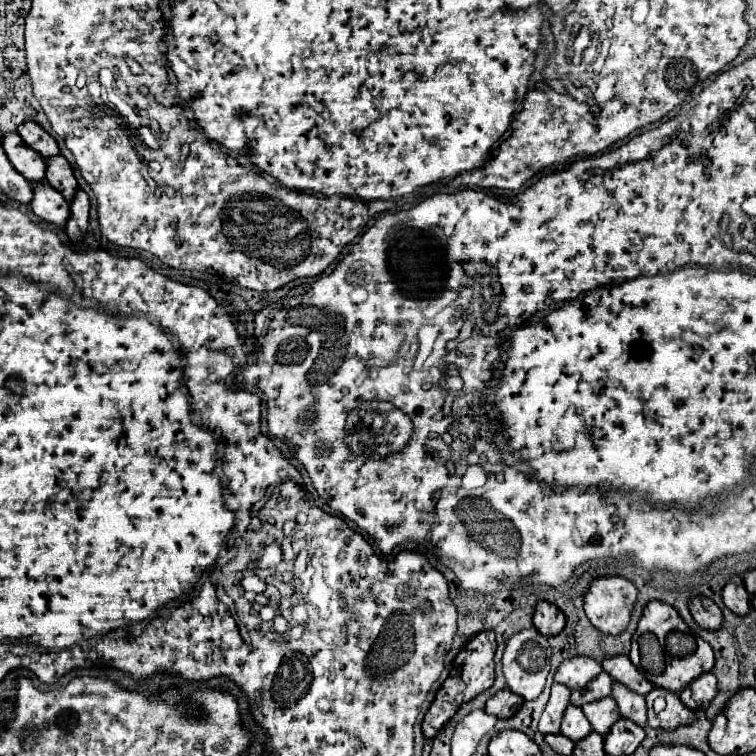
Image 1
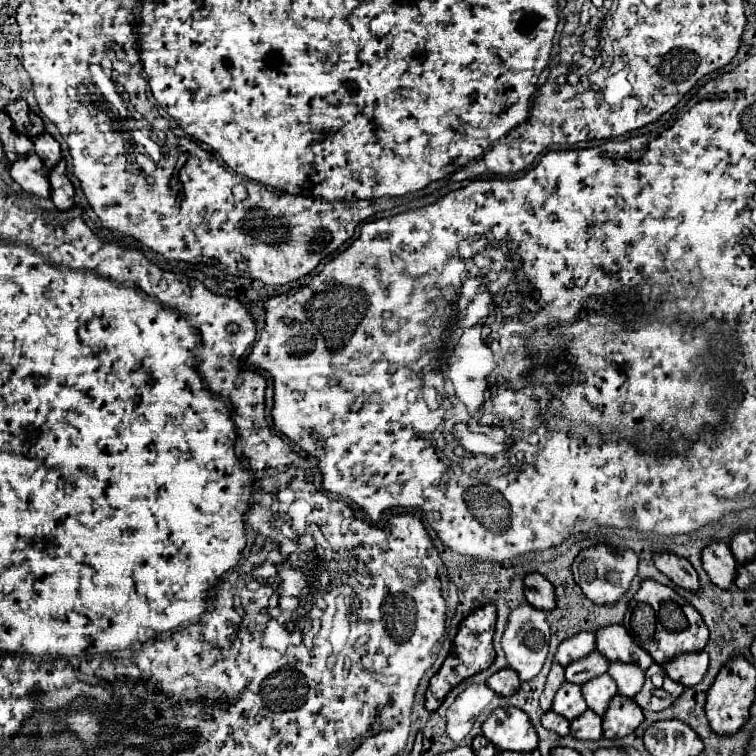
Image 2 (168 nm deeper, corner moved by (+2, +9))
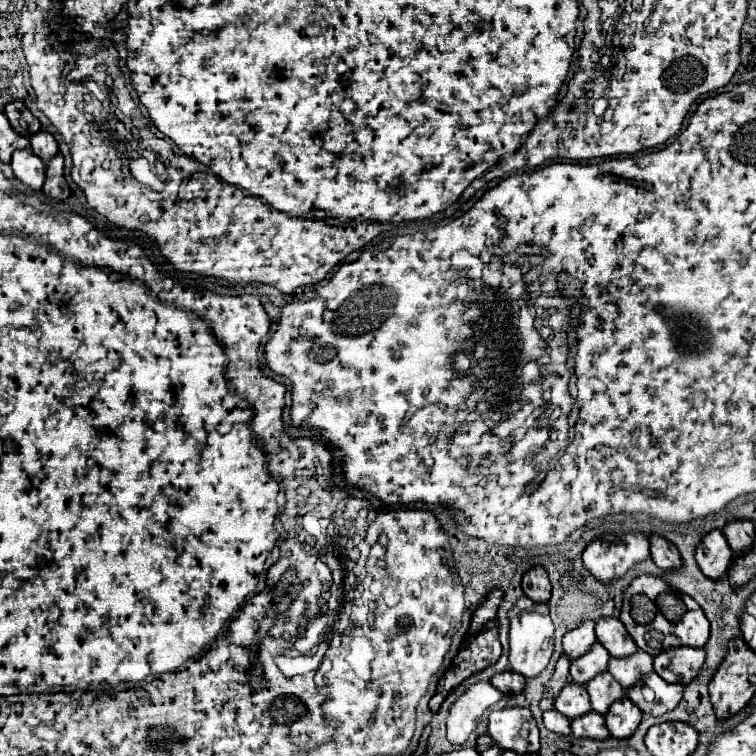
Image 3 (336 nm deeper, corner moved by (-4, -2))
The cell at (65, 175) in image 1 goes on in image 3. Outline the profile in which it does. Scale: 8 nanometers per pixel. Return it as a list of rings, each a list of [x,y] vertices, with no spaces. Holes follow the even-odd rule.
[[[43,129],[37,131],[37,135],[31,135],[29,137],[29,143],[31,143],[33,153],[39,155],[43,161],[49,161],[59,151],[55,137],[49,131],[43,131]]]

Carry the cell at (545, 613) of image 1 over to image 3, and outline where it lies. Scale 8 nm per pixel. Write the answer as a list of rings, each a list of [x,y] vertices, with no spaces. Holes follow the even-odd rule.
[[[533,567],[523,575],[521,587],[525,591],[525,595],[533,601],[549,601],[551,597],[551,583],[547,577],[547,571],[543,567]]]

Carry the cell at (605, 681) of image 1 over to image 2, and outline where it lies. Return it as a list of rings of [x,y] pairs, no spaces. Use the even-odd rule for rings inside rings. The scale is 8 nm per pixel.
[[[597,650],[591,652],[585,660],[577,660],[573,664],[569,664],[565,668],[565,678],[571,684],[579,684],[583,686],[585,682],[605,674],[609,668],[609,660],[605,660],[605,656],[601,656]]]

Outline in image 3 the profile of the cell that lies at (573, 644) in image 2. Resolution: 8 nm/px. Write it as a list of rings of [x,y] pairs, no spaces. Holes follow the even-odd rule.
[[[581,623],[579,627],[567,631],[567,635],[563,637],[563,653],[573,661],[585,655],[595,639],[595,623]]]

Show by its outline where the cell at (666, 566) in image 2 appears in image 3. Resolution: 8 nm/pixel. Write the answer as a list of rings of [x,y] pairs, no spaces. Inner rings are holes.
[[[655,533],[655,535],[649,535],[649,545],[651,545],[651,557],[661,569],[679,569],[681,567],[679,551],[671,541],[667,541],[665,537]]]

